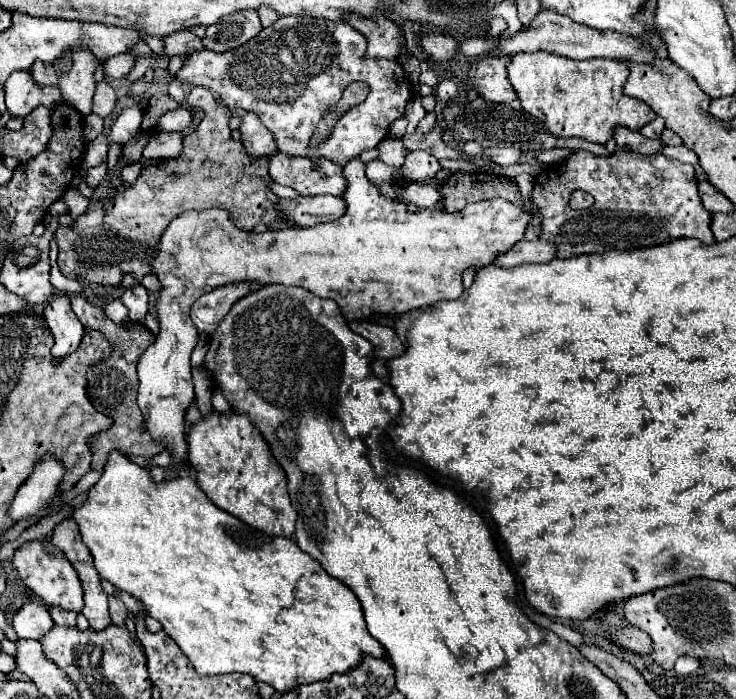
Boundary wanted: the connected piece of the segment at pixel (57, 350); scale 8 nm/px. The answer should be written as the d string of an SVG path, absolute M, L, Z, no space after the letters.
M60 294L52 302L46 302L44 318L46 318L50 332L56 338L52 346L52 356L58 360L74 352L80 344L80 338L84 336L84 326L72 312L70 298L66 294Z

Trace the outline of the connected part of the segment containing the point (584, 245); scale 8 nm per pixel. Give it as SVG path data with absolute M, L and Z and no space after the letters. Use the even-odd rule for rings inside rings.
M576 150L564 162L546 168L542 174L534 178L532 188L532 204L542 216L542 234L540 240L552 242L556 246L556 258L570 258L592 252L606 252L612 248L630 250L630 248L646 248L664 244L676 238L692 236L704 244L712 244L714 234L710 230L710 212L702 208L694 166L684 164L680 160L668 160L662 154L636 154L632 150L616 150L616 154L602 158L588 150ZM574 190L584 190L594 198L594 204L586 210L572 210L568 206L570 194Z

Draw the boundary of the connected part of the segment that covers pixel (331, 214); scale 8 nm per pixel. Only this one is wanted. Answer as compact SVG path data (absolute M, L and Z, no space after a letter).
M300 196L296 200L280 200L278 210L286 212L286 220L296 226L316 226L320 222L330 222L346 212L346 202L340 196Z

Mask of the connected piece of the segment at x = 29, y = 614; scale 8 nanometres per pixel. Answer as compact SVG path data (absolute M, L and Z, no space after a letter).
M26 602L16 614L14 614L14 630L18 638L34 638L40 640L46 632L52 630L54 620L50 618L48 610L38 602Z

